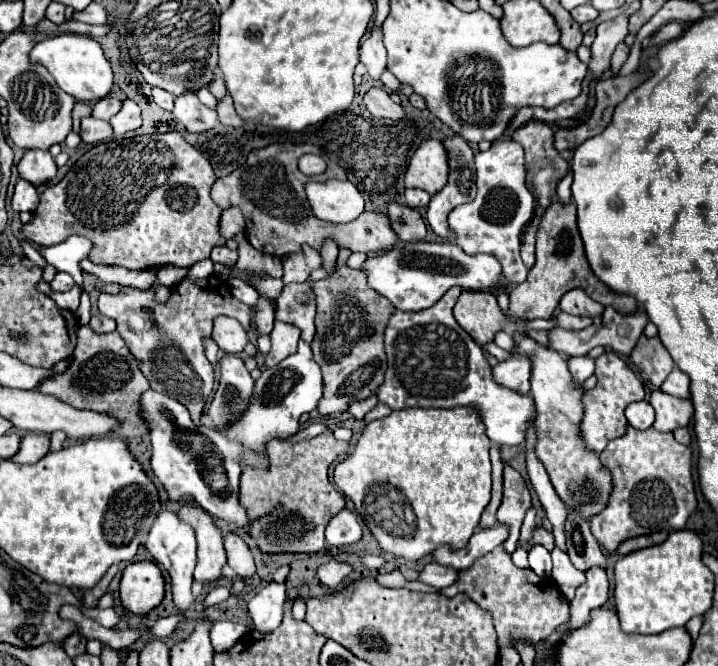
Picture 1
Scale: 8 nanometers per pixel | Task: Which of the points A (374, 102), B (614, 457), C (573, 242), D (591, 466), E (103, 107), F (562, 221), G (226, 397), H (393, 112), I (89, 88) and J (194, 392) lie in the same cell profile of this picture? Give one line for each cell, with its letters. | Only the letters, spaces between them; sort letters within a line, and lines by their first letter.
A H
B
C F
D
E
G
I
J

